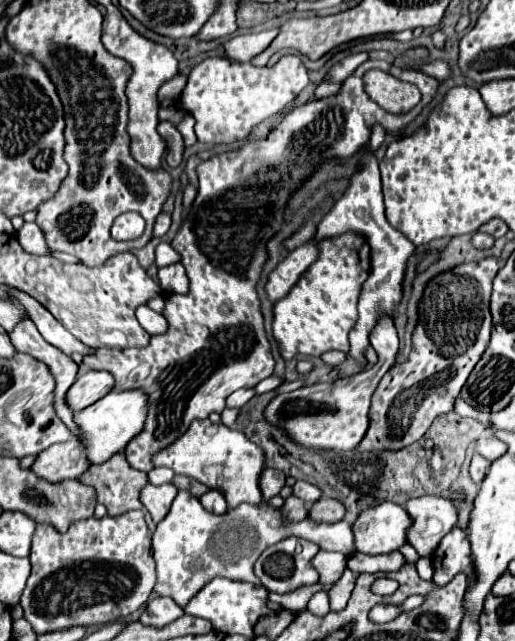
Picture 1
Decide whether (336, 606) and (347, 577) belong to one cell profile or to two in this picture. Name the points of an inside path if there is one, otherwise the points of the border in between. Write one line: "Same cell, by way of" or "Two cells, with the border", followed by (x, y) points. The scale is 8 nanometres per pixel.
Same cell, by way of (340, 592)

